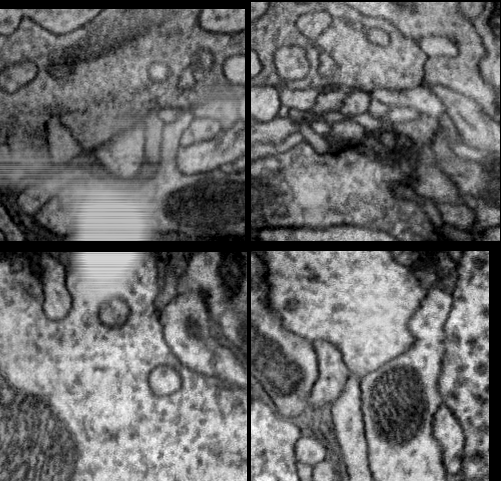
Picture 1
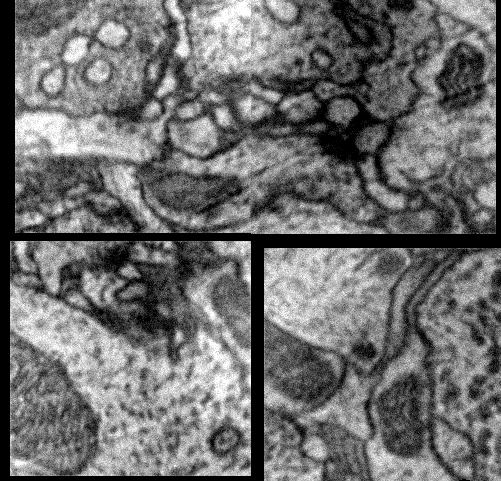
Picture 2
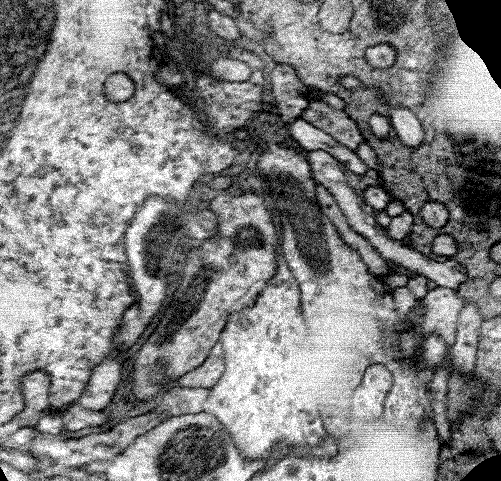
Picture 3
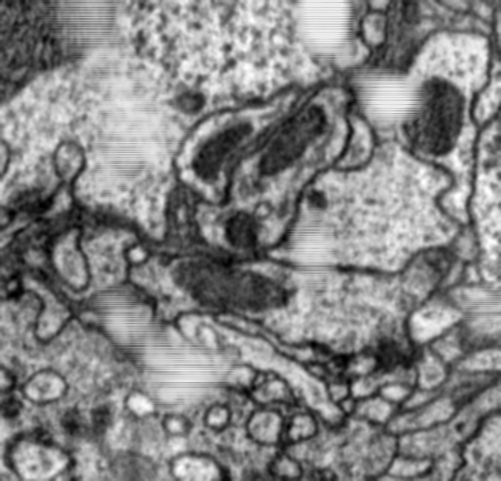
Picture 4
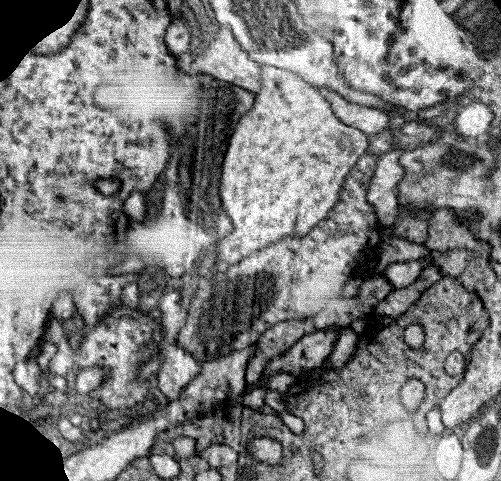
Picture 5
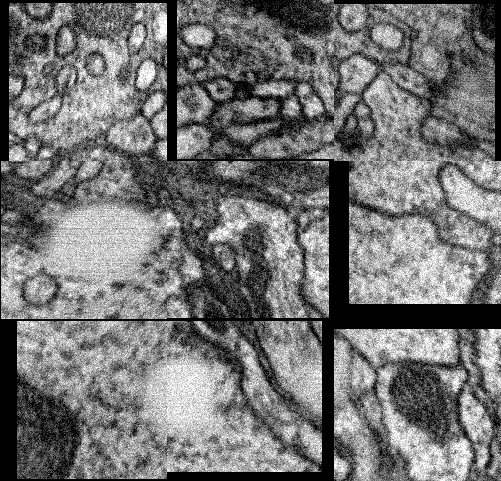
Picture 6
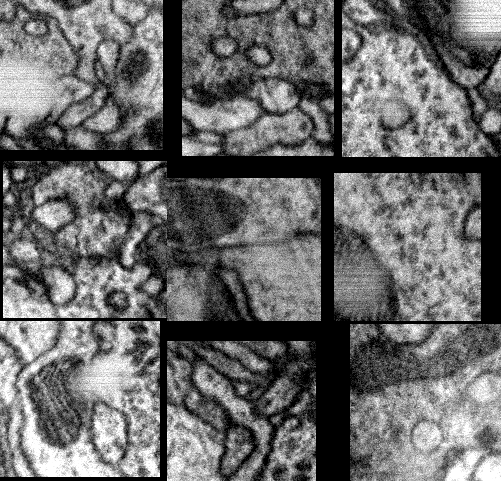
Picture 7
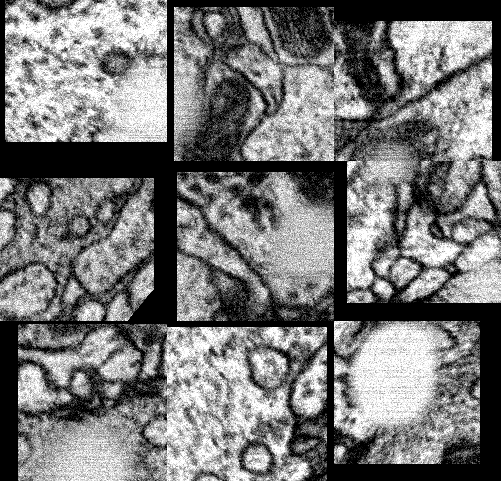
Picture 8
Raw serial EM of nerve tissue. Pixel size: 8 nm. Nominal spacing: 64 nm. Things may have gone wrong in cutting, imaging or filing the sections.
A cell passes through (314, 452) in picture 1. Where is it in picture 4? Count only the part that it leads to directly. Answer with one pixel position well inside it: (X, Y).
(355, 52)

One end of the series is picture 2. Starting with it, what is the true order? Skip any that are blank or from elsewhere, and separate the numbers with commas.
2, 5, 7, 8, 1, 4, 3, 6

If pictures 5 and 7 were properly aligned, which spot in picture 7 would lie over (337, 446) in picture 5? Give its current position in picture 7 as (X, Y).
(215, 18)

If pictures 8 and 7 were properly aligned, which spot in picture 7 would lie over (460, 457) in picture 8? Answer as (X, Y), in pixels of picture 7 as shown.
(369, 375)

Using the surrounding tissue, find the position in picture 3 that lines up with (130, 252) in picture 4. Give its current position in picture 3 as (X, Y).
(227, 125)

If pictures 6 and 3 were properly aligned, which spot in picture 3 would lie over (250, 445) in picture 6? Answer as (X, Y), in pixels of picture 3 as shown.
(78, 344)

